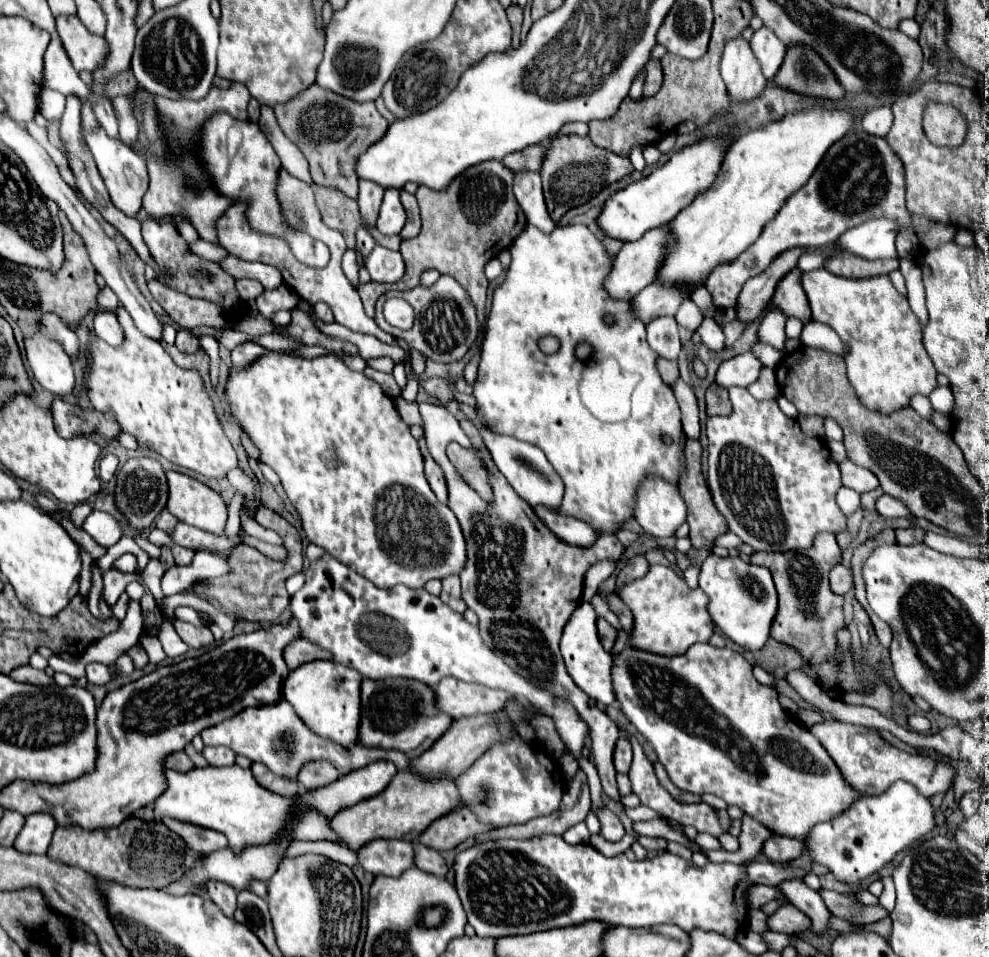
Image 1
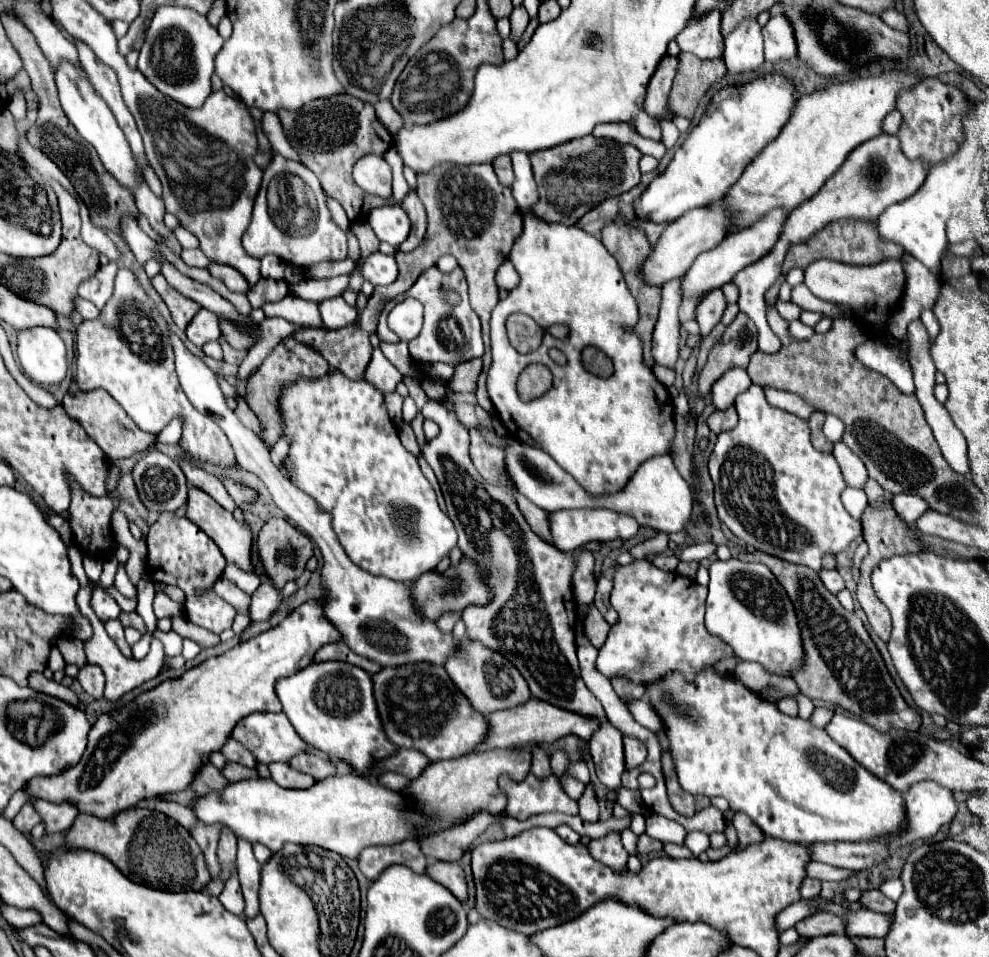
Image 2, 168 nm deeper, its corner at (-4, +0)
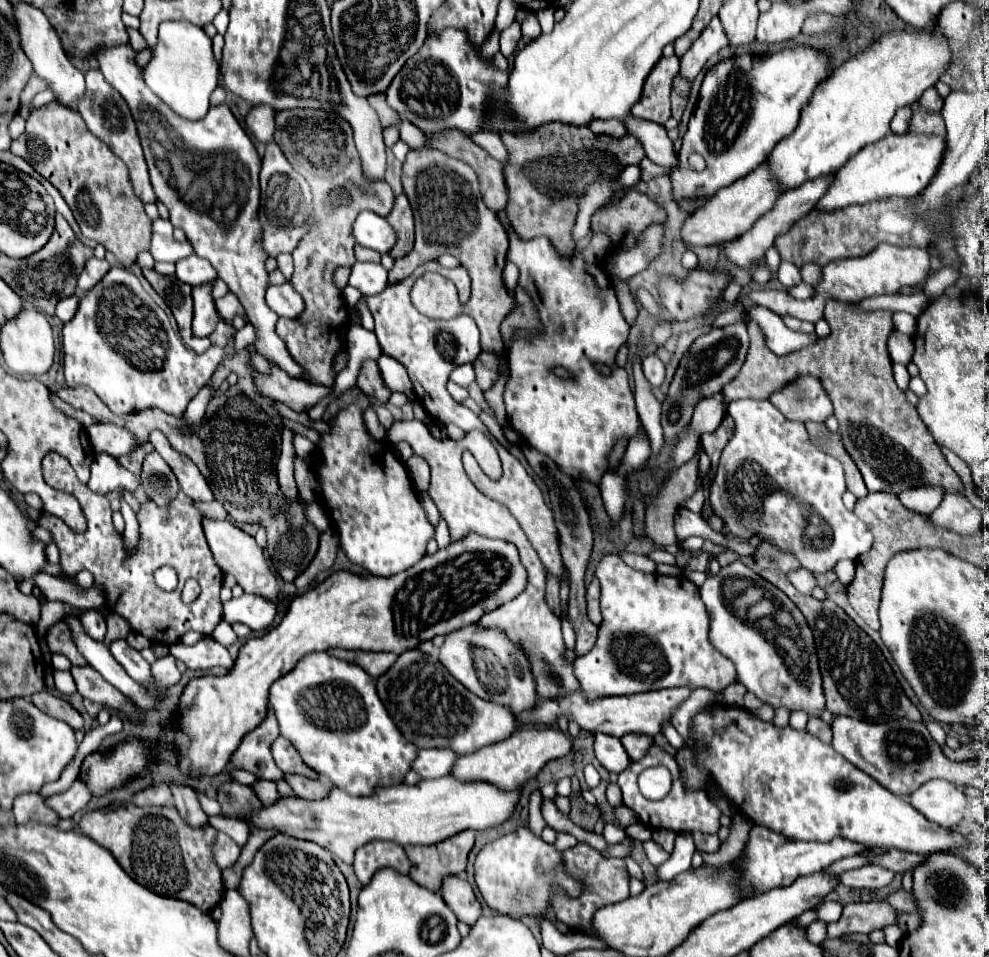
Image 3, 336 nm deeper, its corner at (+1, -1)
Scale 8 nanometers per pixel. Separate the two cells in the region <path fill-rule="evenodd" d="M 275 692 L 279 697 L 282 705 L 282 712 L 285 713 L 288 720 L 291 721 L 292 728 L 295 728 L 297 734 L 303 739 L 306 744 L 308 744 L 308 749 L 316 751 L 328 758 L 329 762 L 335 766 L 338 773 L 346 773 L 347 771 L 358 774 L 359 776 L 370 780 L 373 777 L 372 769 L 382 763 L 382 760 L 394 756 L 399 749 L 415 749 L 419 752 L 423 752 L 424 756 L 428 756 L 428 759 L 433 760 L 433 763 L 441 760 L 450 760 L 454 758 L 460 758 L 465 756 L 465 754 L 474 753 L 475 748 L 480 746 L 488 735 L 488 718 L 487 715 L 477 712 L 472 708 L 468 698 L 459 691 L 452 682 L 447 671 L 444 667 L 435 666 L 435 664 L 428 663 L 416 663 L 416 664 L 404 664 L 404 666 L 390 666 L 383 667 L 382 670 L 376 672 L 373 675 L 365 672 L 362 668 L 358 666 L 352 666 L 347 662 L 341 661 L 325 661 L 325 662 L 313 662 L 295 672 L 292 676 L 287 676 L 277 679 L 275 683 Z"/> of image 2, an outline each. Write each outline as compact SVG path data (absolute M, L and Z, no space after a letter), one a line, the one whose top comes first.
M314 661L292 676L277 679L275 692L281 701L282 712L291 721L292 728L308 744L308 749L328 758L339 774L349 771L370 780L374 778L372 769L382 763L382 760L394 756L400 749L387 739L384 732L371 675L358 666L341 661Z
M428 663L383 667L371 678L384 732L396 747L419 750L435 763L474 753L487 739L487 715L472 708L444 667Z

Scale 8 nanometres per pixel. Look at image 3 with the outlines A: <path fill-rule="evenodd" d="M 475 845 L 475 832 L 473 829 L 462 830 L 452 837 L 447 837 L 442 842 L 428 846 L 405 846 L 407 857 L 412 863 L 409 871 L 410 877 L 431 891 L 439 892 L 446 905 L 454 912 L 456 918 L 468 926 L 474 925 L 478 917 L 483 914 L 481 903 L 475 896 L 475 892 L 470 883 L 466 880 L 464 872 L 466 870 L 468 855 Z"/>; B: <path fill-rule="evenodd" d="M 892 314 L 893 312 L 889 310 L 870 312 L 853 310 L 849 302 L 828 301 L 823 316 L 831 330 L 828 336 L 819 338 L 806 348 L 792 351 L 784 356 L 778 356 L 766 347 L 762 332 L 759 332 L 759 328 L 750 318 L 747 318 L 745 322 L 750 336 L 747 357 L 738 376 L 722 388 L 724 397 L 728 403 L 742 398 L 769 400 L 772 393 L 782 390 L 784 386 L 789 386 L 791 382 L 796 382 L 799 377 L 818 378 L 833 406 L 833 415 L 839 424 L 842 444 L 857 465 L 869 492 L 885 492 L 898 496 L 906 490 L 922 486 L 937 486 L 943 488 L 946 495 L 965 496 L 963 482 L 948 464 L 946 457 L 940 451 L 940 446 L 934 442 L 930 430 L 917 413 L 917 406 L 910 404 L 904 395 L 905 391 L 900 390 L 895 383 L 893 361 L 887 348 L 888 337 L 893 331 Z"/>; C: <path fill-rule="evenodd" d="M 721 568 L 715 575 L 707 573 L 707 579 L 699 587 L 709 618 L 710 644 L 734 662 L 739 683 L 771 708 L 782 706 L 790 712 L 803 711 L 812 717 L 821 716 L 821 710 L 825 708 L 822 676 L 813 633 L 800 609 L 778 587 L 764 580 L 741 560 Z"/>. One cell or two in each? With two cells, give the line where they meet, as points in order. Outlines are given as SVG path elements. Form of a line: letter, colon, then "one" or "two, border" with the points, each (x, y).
A: two, border (463, 875), (446, 875), (440, 881), (439, 891)
B: one
C: one

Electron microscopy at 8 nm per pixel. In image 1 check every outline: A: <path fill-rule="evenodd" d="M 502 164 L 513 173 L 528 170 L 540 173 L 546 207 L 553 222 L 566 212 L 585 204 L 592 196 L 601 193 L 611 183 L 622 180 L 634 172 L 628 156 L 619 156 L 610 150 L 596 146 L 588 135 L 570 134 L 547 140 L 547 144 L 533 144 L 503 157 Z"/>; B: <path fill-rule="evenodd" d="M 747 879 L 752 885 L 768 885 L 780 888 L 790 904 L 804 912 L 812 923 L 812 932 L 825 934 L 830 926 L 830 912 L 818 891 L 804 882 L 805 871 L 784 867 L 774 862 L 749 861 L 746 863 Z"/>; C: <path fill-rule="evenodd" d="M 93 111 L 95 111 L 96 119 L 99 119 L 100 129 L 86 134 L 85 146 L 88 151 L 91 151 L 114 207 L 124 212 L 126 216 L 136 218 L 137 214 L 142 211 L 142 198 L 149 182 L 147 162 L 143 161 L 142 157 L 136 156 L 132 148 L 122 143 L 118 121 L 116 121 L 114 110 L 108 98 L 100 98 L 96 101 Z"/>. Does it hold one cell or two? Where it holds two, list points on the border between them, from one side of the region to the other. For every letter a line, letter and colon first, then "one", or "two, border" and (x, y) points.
A: two, border (547, 144), (542, 165), (539, 168), (540, 172)
B: two, border (803, 879), (801, 877), (789, 877), (783, 879), (778, 886)
C: two, border (100, 127), (103, 128), (108, 136), (120, 141)

